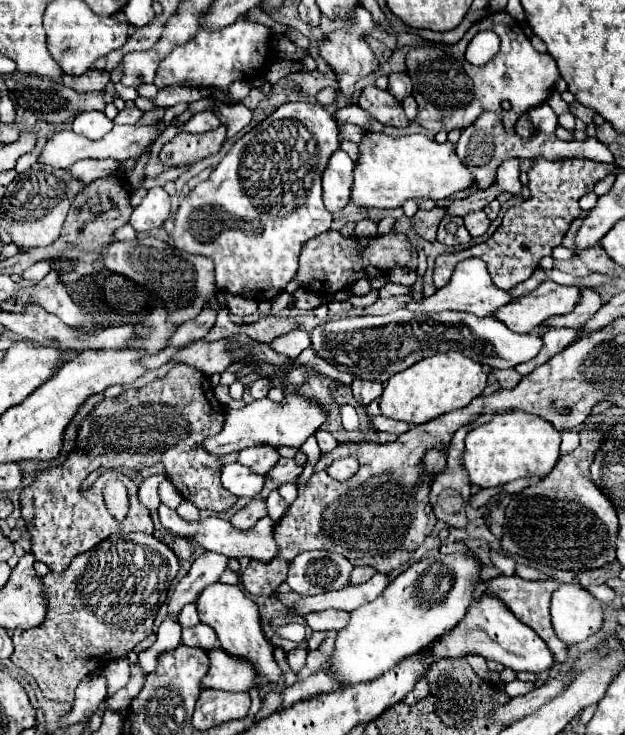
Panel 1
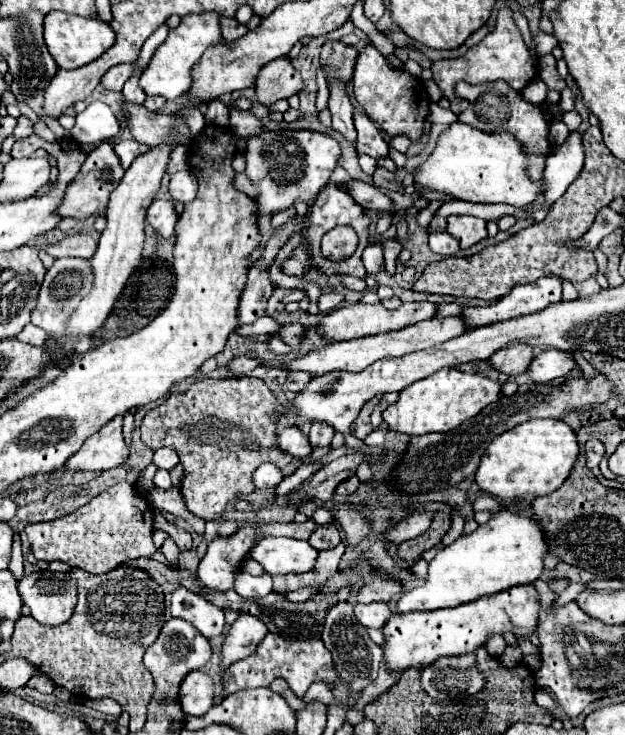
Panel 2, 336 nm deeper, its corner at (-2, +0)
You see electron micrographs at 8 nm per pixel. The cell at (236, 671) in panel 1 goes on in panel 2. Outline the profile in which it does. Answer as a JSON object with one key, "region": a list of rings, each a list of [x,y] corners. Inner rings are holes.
{"region":[[[191,671],[185,675],[179,687],[179,703],[185,715],[205,715],[213,705],[215,685],[203,671]]]}

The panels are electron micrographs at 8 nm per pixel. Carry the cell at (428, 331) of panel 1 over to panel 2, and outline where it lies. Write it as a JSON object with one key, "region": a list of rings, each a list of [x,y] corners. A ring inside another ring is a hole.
{"region":[[[547,349],[529,363],[527,373],[535,383],[547,383],[557,377],[569,375],[575,369],[575,365],[577,363],[571,353],[565,353],[559,349]]]}

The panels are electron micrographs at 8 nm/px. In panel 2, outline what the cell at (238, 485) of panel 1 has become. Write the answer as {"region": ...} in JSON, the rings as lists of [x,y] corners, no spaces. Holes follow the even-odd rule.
{"region":[[[263,463],[255,469],[253,481],[257,489],[275,489],[283,481],[283,473],[277,465],[273,463]]]}

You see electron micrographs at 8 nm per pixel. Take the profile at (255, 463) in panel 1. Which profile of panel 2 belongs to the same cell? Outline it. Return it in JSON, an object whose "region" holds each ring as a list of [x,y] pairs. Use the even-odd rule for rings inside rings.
{"region":[[[287,427],[287,429],[283,429],[279,433],[277,445],[281,447],[281,451],[285,451],[285,453],[289,453],[293,457],[299,457],[299,459],[309,457],[311,451],[313,451],[307,435],[299,427]]]}

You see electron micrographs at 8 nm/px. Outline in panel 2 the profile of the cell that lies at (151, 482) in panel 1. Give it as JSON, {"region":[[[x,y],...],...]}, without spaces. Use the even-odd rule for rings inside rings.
{"region":[[[157,449],[155,457],[153,457],[153,463],[159,469],[173,469],[179,463],[179,457],[177,457],[177,453],[173,449]]]}

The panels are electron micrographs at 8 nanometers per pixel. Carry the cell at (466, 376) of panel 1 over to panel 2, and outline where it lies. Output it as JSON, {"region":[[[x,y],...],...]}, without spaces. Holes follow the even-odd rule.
{"region":[[[449,367],[405,387],[399,395],[399,401],[383,411],[383,421],[389,429],[407,435],[425,435],[433,431],[447,433],[459,427],[463,421],[479,415],[479,411],[489,403],[499,401],[499,393],[501,385],[497,381]]]}

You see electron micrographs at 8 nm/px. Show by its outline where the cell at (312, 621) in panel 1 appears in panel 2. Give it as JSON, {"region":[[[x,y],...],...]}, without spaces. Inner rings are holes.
{"region":[[[357,603],[355,605],[355,615],[365,627],[381,629],[391,617],[391,607],[387,603],[369,603],[369,605]]]}

